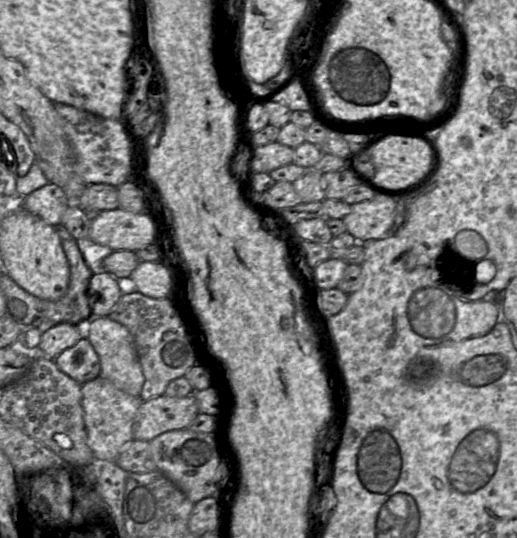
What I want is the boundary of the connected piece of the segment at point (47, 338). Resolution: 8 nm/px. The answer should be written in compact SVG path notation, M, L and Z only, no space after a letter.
M58 323L42 334L37 352L54 359L80 339L80 327L70 323Z

